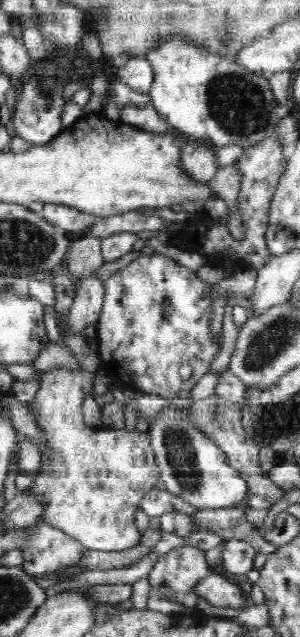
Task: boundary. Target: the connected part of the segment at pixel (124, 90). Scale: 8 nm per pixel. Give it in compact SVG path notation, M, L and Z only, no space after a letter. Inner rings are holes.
M116 78L109 84L108 103L101 110L104 115L111 120L119 120L121 108L123 106L135 105L145 106L151 102L148 93L139 94L133 88L122 84Z

